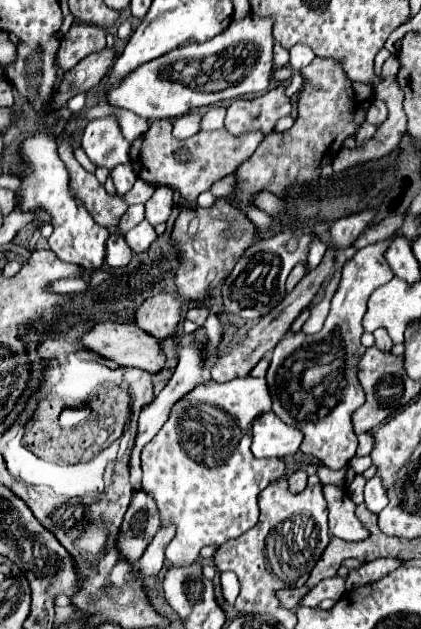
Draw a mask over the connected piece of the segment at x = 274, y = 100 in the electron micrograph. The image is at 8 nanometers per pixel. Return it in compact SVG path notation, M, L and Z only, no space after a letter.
M279 86L253 100L235 100L227 108L225 128L231 134L243 134L249 130L261 130L263 134L273 132L275 122L291 114L291 100L283 94L283 90L285 88Z

